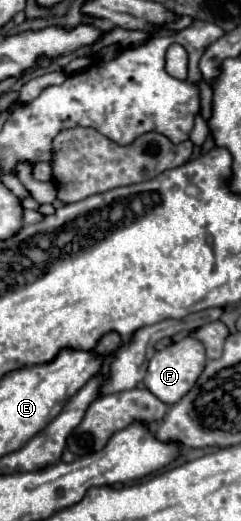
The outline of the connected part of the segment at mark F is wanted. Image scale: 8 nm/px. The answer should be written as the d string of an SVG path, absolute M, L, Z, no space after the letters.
M188 336L188 338L180 340L180 342L170 344L170 346L164 348L164 350L158 350L158 352L152 356L152 360L150 360L150 364L148 364L148 372L146 372L146 376L144 376L144 384L146 384L146 388L148 388L154 396L158 396L164 404L176 404L176 402L194 386L194 382L198 380L200 372L204 370L204 364L206 364L204 346L202 346L196 338Z

